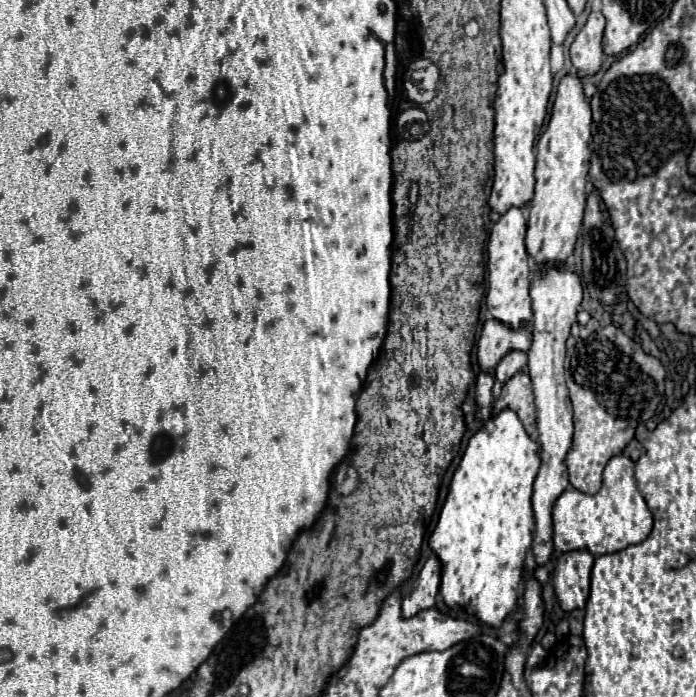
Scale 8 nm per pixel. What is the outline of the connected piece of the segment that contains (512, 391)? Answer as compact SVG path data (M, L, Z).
M518 373L518 375L512 377L508 383L504 383L502 395L500 395L500 399L494 403L494 411L492 411L492 413L498 415L498 413L504 411L504 409L512 409L512 411L520 417L526 433L528 433L532 439L538 437L538 431L536 431L536 415L534 415L536 407L534 407L532 383L530 383L528 373Z

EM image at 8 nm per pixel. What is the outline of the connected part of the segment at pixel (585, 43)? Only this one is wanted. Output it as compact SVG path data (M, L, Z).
M592 11L588 15L586 25L582 27L576 41L570 47L570 59L580 79L594 77L600 71L604 55L602 35L604 35L604 15L600 11Z

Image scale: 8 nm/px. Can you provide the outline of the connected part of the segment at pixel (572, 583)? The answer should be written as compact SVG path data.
M572 551L558 557L552 571L552 583L562 611L570 613L586 607L592 565L594 557L588 551Z

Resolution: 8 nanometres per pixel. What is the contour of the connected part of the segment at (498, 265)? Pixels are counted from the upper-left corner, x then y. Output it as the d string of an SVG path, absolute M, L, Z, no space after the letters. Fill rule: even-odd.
M512 207L508 213L504 213L496 225L492 227L490 241L488 241L488 295L486 305L492 317L510 329L520 329L524 323L532 319L530 309L530 265L528 255L524 247L526 237L526 221L522 217L522 211Z

